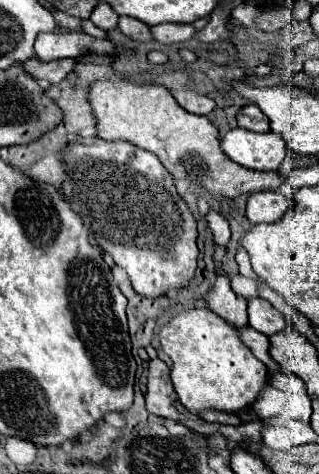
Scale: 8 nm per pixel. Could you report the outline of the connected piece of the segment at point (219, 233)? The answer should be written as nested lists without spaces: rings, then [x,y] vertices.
[[[213,209],[207,213],[207,221],[209,221],[209,229],[213,231],[213,241],[215,245],[227,249],[227,243],[229,243],[229,223],[219,215],[215,213]]]

